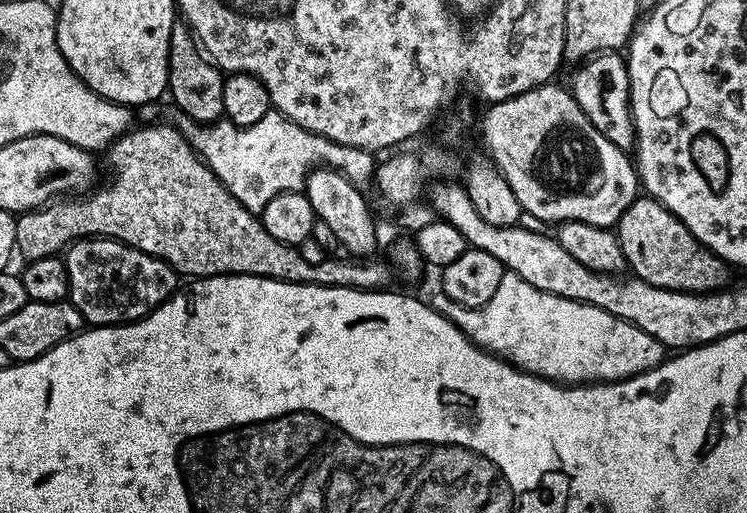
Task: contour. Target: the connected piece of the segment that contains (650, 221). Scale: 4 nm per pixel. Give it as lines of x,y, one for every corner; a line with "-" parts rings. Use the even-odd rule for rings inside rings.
647,194
641,195
624,211
614,231
631,275
642,278
642,282
650,282
650,286
679,292
714,292
729,287
729,265
698,242
698,238
694,238
684,223
666,210
666,206

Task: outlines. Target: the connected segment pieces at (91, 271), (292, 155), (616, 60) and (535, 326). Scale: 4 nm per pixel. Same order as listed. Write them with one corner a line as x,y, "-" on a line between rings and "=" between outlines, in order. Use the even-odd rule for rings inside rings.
108,237
68,245
62,259
68,275
67,299
92,326
132,323
151,313
177,291
180,278
164,260
=
275,110
268,112
266,118
254,122
254,126
237,128
227,118
221,118
211,124
198,124
195,120
181,119
178,127
187,138
194,151
205,166
214,173
246,206
246,210
259,214
274,198
283,192
301,191
308,183
309,174
318,167
338,170
350,182
357,186
373,179
377,158
371,151
354,146
344,146
325,136
314,134
302,126
298,126
290,118
=
605,50
596,53
572,76
570,91
578,102
582,114
590,118
590,122
602,134
602,138
610,138
619,148
631,149
636,143
636,127
632,121
632,108
628,105
628,65
625,57
616,50
=
509,271
498,282
494,298
481,308
467,308
443,294
431,297
430,303
484,351
555,384
625,380
656,368
666,359
664,344
650,338
646,330
638,330
638,326
598,306
538,290

